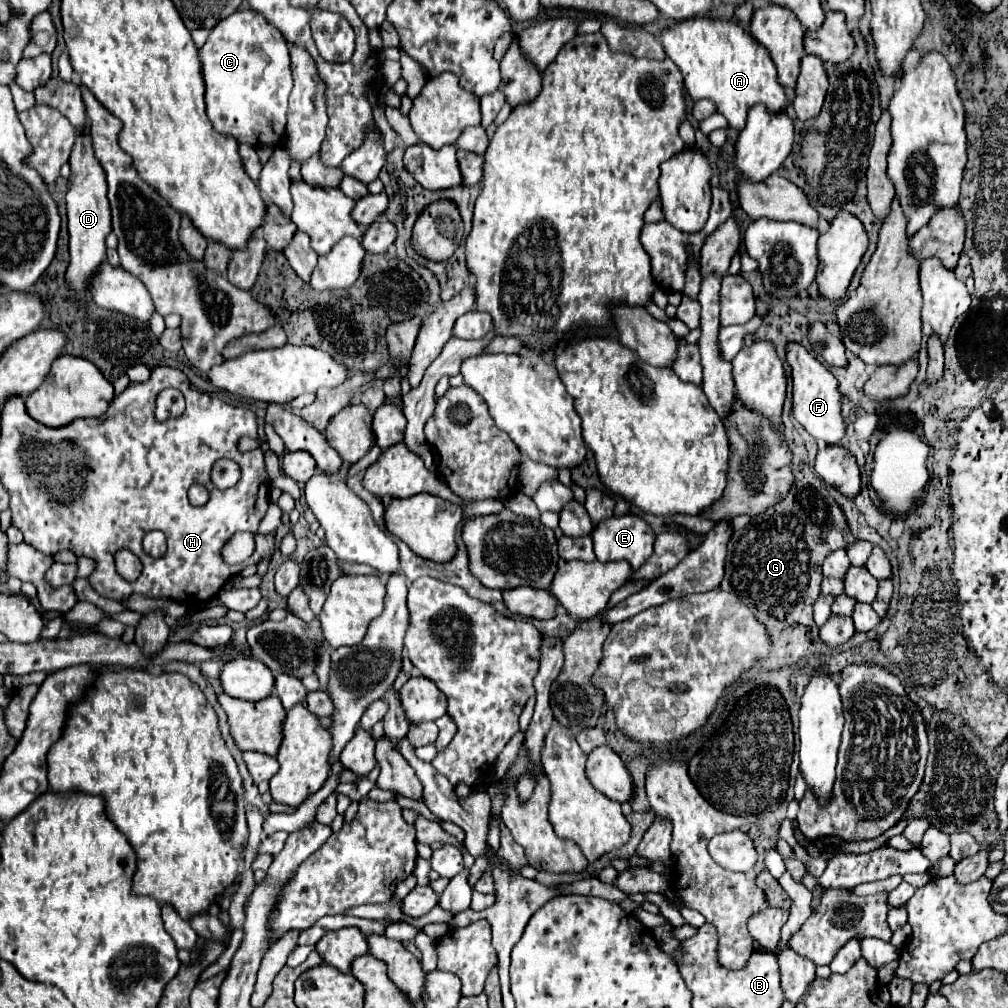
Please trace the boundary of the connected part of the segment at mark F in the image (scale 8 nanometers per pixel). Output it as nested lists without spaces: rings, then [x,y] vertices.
[[[790,342],[786,346],[786,360],[792,368],[794,380],[794,418],[812,434],[816,440],[824,444],[838,444],[846,434],[846,422],[842,418],[842,396],[838,392],[836,378],[826,370],[822,362],[818,362],[804,346]]]

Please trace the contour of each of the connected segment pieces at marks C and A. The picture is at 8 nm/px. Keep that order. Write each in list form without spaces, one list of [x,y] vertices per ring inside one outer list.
[[[238,10],[210,30],[208,42],[200,48],[200,58],[206,82],[206,114],[214,130],[222,136],[232,136],[238,144],[256,146],[262,138],[262,144],[274,146],[266,168],[262,168],[258,186],[260,192],[290,218],[292,182],[288,176],[290,158],[284,138],[292,74],[284,36],[260,12]]]
[[[708,16],[686,18],[662,30],[660,42],[668,58],[672,58],[684,74],[690,98],[712,98],[730,128],[742,130],[748,110],[758,102],[766,104],[770,112],[778,112],[786,106],[786,94],[776,78],[776,66],[768,50],[758,44],[738,20],[712,20]]]

